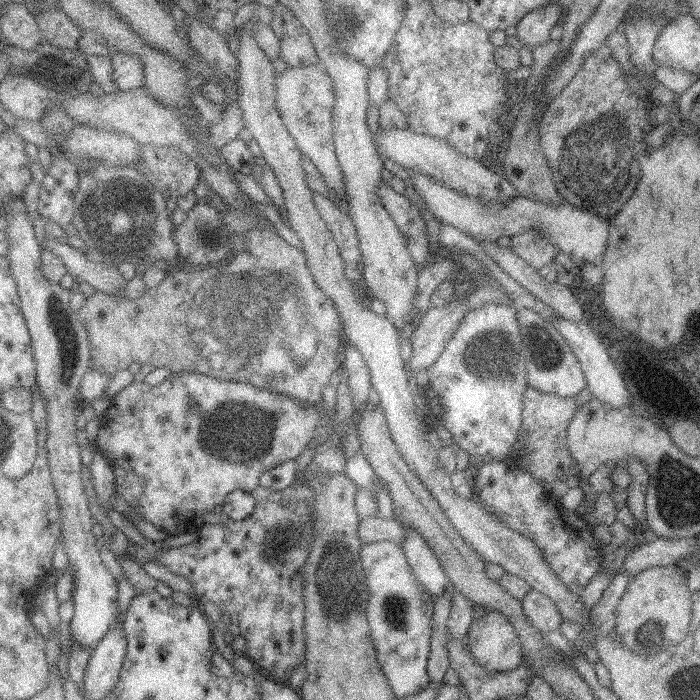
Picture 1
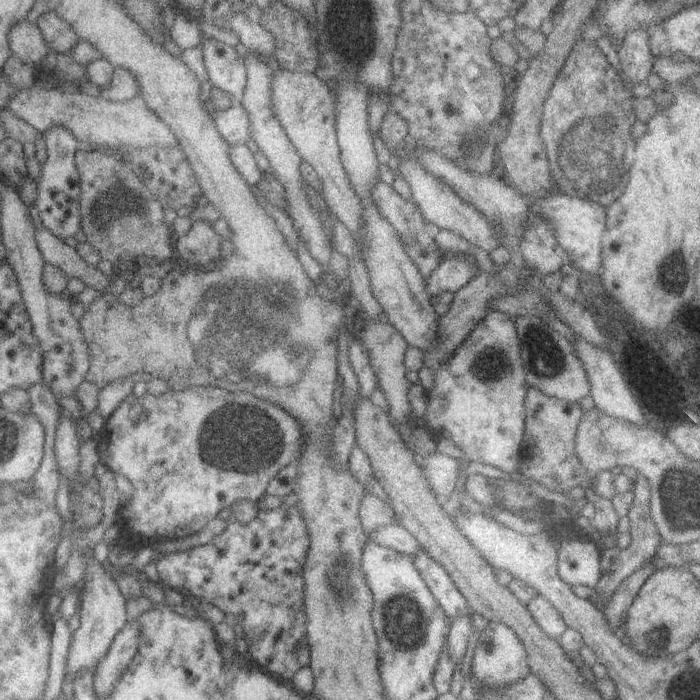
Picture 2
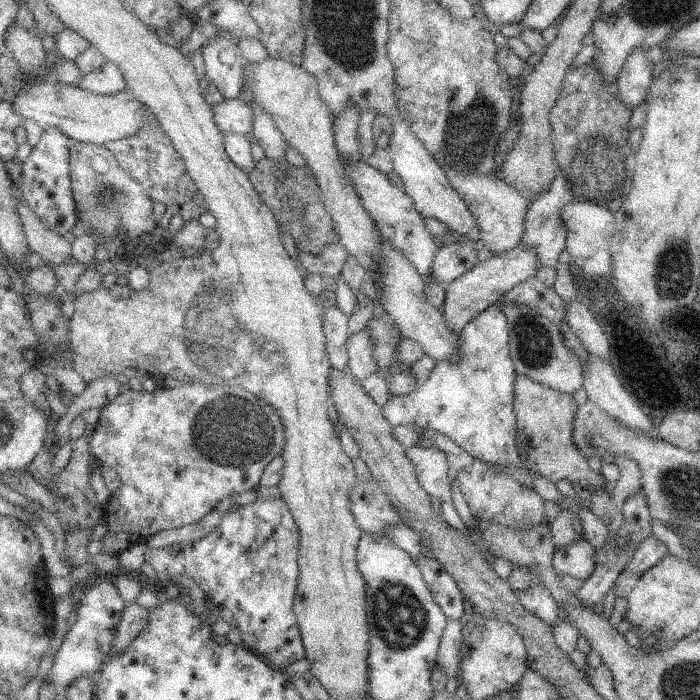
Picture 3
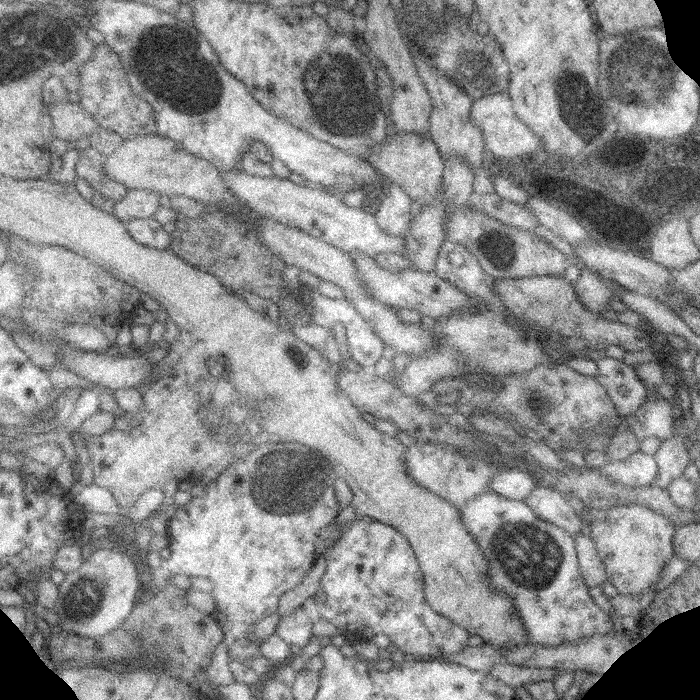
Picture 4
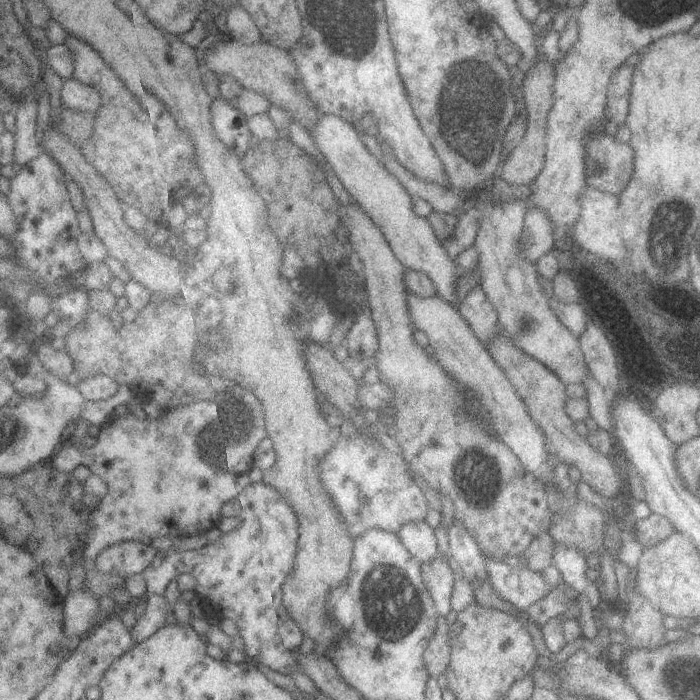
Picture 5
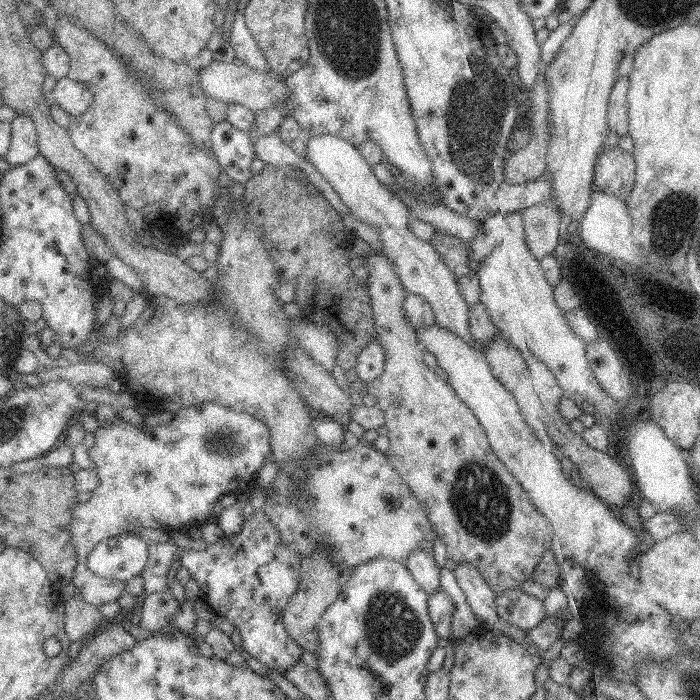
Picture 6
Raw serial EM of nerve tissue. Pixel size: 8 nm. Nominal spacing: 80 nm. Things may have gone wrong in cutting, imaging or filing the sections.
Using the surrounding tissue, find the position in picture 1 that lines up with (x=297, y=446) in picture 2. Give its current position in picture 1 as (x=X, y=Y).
(x=292, y=439)

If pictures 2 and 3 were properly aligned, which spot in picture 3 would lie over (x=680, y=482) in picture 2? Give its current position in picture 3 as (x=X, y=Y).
(x=675, y=475)

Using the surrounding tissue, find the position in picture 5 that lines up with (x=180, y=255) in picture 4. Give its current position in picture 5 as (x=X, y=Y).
(x=250, y=168)

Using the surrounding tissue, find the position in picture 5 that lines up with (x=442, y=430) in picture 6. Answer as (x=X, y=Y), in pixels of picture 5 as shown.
(x=437, y=406)

